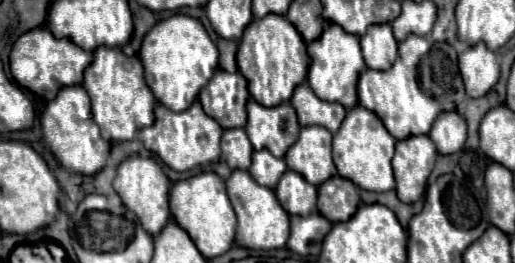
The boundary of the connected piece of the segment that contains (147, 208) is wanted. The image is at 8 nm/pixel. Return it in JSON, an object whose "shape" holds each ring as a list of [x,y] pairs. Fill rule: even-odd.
{"shape":[[[142,156],[126,158],[118,166],[118,172],[116,172],[116,178],[114,178],[114,190],[122,198],[124,206],[130,208],[142,220],[142,226],[152,236],[156,236],[166,226],[166,222],[170,220],[170,212],[168,212],[170,180],[164,176],[162,168],[152,158],[142,158]]]}

